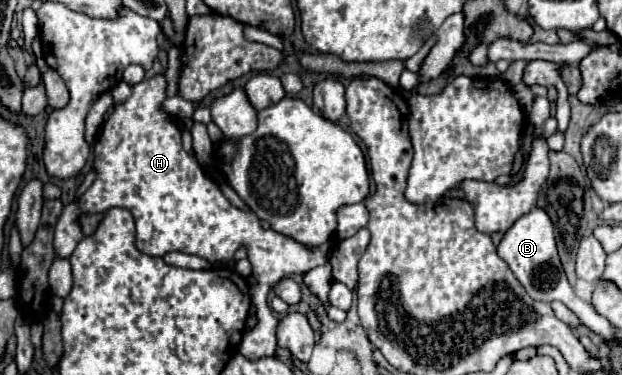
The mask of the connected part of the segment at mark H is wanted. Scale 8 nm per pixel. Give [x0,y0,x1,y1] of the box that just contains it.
[54,75,334,359]

